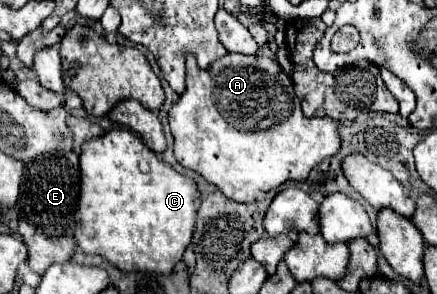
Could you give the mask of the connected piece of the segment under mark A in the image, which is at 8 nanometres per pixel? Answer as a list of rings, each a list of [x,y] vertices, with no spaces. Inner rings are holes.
[[[227,54],[225,58],[219,58],[217,62],[213,62],[213,66],[209,66],[207,70],[201,70],[195,62],[195,58],[191,56],[187,60],[187,76],[185,76],[185,82],[187,82],[187,90],[179,96],[179,100],[171,106],[169,110],[169,126],[171,126],[171,132],[173,132],[173,138],[175,138],[175,156],[179,160],[181,166],[189,168],[189,170],[195,170],[199,172],[207,182],[213,182],[217,188],[221,188],[221,192],[227,196],[227,198],[233,198],[235,202],[241,202],[241,204],[253,204],[257,200],[261,200],[271,188],[277,188],[279,184],[287,182],[287,180],[297,180],[297,182],[303,182],[307,180],[309,172],[321,164],[325,158],[331,158],[337,154],[337,150],[341,148],[341,136],[339,136],[339,130],[337,130],[337,122],[329,116],[321,116],[321,118],[307,118],[303,116],[301,112],[301,102],[293,90],[293,82],[291,78],[281,70],[279,62],[275,58],[267,58],[267,56],[243,56],[243,54]]]

